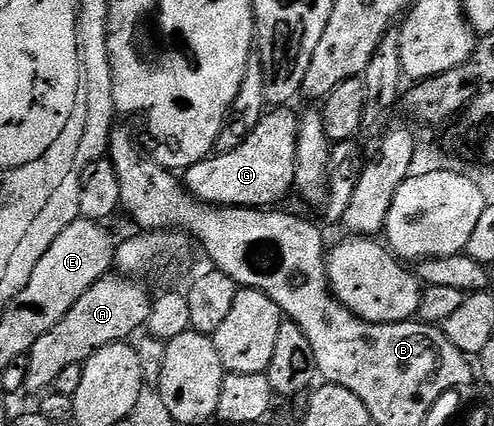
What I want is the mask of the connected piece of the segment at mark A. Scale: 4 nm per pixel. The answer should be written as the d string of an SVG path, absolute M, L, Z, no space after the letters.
M105 276L95 282L90 289L82 292L82 300L50 328L32 345L26 357L26 380L24 390L39 395L49 388L55 387L58 376L68 366L84 363L98 348L106 348L106 344L123 342L131 339L136 329L143 327L150 316L150 294L143 290L139 281L123 276Z

